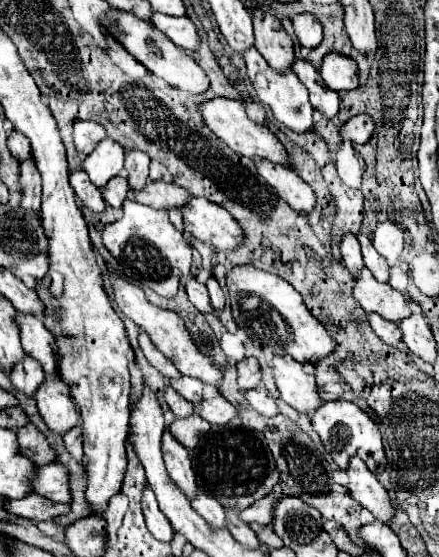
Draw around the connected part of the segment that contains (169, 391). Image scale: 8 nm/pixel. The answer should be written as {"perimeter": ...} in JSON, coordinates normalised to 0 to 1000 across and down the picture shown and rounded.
{"perimeter":[[[394,695],[376,698],[376,720],[385,724],[385,731],[399,741],[399,749],[431,749],[440,741],[440,724],[417,716]]]}

